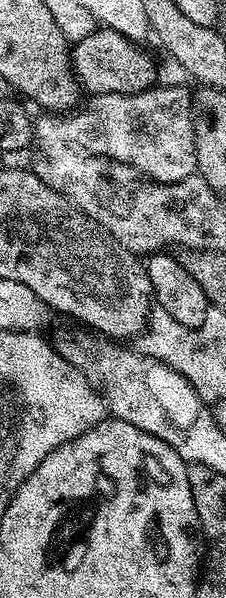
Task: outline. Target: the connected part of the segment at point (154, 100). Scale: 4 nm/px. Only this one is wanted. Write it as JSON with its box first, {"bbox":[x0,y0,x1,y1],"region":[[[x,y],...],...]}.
{"bbox":[34,85,196,182],"region":[[[153,85],[137,94],[94,94],[68,113],[44,112],[34,122],[34,134],[48,148],[64,147],[97,154],[111,162],[132,166],[145,179],[153,182],[177,182],[193,177],[196,169],[196,123],[194,121],[194,94],[184,86]]]}

